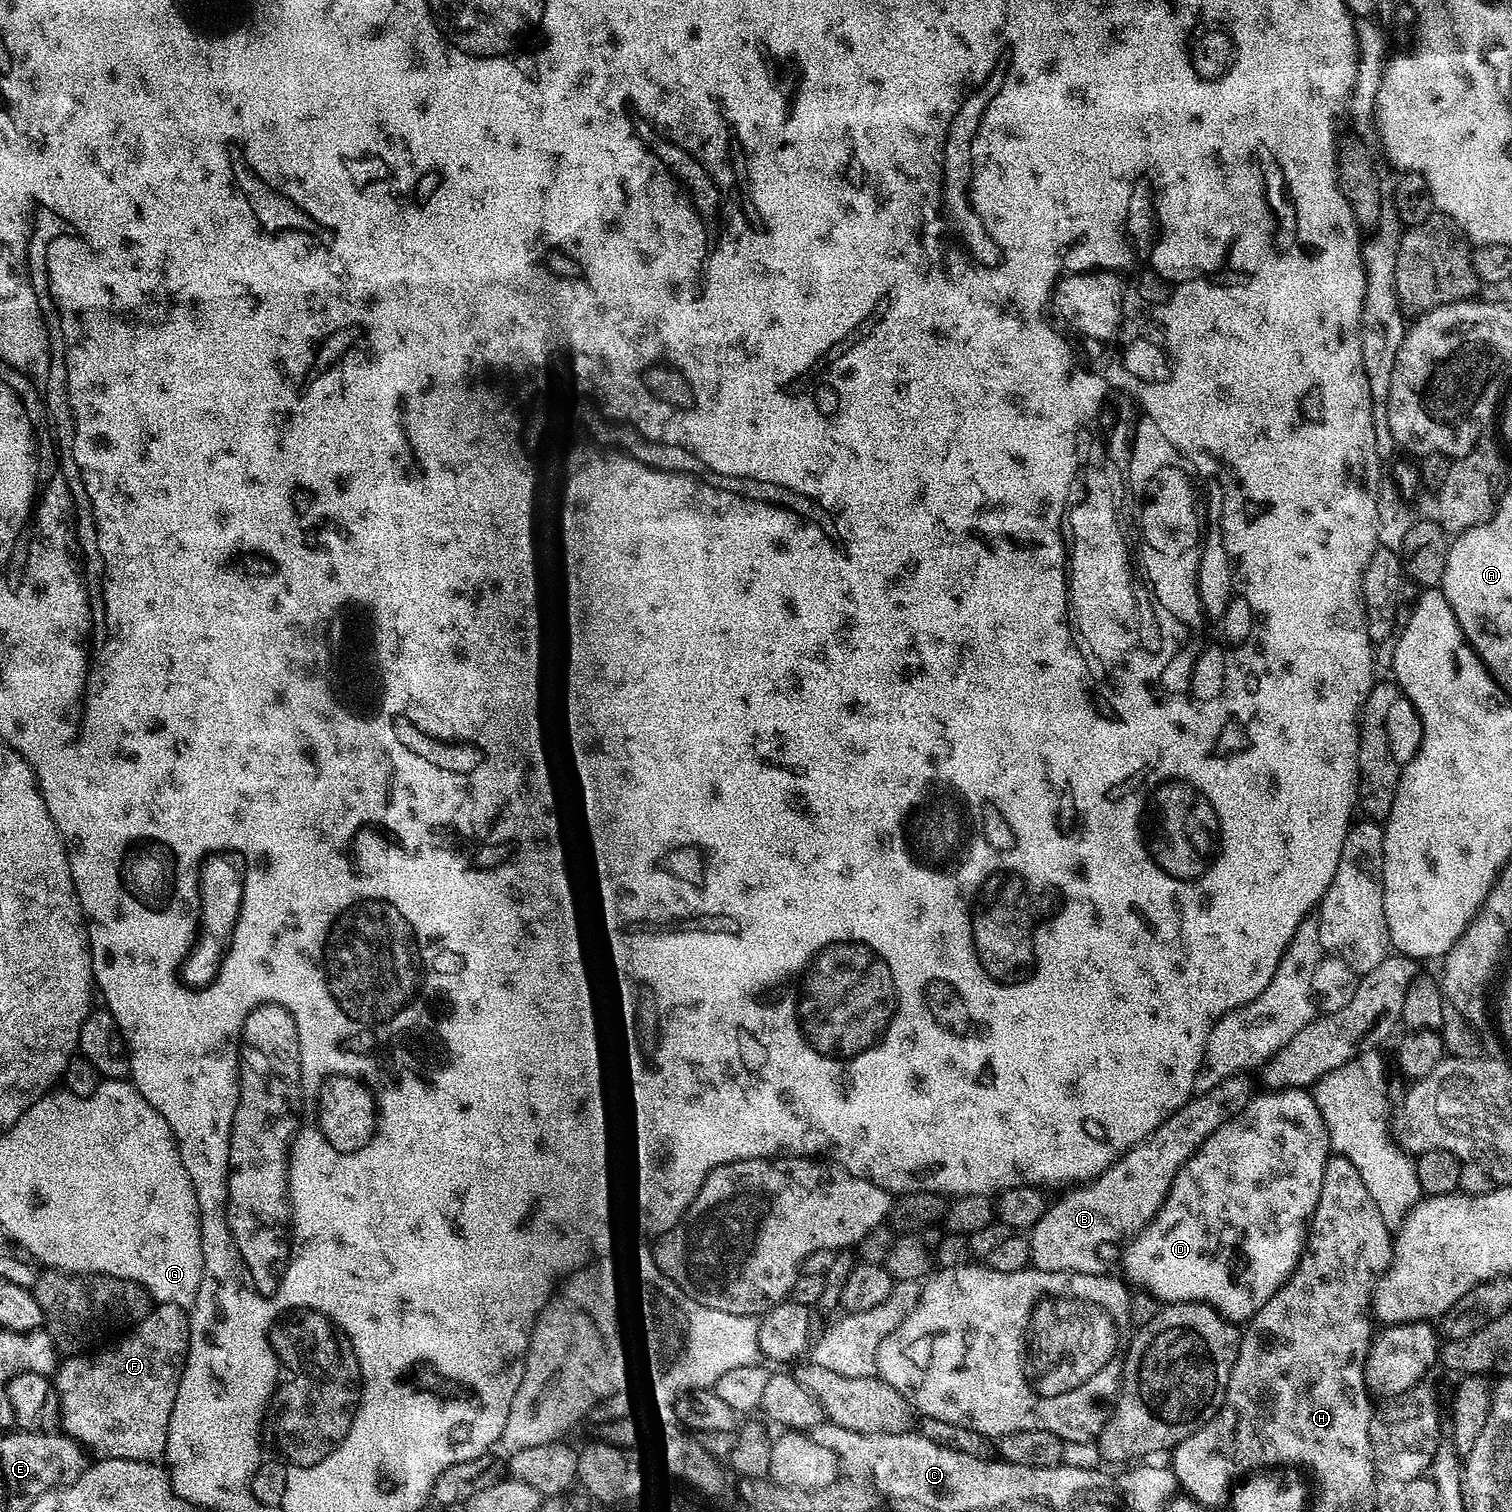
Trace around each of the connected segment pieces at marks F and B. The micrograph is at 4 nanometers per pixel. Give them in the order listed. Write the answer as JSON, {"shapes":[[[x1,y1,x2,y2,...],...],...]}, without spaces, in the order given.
{"shapes":[[[157,1303,151,1314,135,1325,134,1330,121,1335,121,1340,113,1348,105,1352,72,1354,80,1356,70,1357,65,1364,63,1361,54,1373,54,1392,60,1395,58,1413,64,1427,61,1428,63,1435,71,1437,91,1455,93,1452,93,1457,102,1460,159,1461,164,1454,170,1414,174,1410,178,1382,188,1357,188,1317,185,1309]],[[1241,1074,1226,1078,1218,1086,1205,1092,1196,1092,1192,1099,1187,1100,1177,1112,1170,1114,1162,1126,1152,1131,1141,1144,1135,1144,1118,1163,1105,1170,1098,1179,1091,1181,1079,1190,1074,1190,1070,1196,1064,1196,1057,1204,1049,1203,1044,1210,1043,1218,1030,1230,1032,1241,1032,1264,1044,1272,1095,1272,1099,1273,1100,1256,1096,1251,1103,1244,1112,1244,1115,1240,1123,1241,1140,1231,1144,1225,1156,1216,1178,1170,1202,1146,1202,1142,1218,1126,1234,1119,1254,1095,1251,1075]]]}

